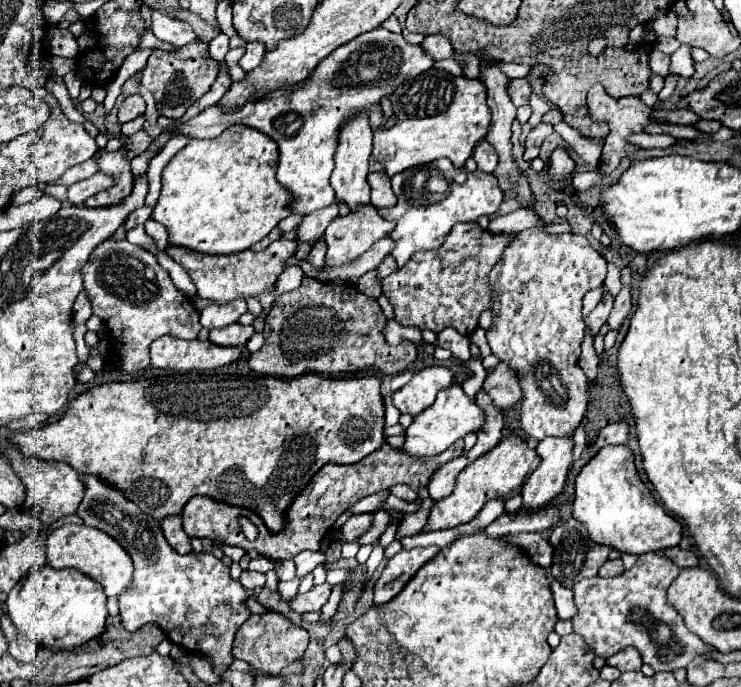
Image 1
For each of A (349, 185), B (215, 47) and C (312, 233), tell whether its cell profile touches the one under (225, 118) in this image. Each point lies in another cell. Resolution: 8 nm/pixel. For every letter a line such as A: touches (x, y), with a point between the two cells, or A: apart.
A: touches (335, 151)
B: apart
C: touches (319, 208)

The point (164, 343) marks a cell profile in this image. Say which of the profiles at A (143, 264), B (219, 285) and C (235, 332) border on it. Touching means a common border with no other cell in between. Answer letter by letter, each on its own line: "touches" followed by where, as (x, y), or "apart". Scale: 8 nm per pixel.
A: touches (170, 336)
B: apart
C: touches (224, 345)

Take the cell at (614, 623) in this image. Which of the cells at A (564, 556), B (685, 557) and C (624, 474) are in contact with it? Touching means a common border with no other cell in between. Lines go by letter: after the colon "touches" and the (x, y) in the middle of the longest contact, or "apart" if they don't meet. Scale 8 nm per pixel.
A: touches (583, 578)
B: touches (672, 561)
C: touches (646, 552)

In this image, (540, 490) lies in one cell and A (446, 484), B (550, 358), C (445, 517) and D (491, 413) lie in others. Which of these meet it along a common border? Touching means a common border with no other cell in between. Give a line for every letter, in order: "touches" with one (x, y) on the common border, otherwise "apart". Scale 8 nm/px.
A: apart
B: touches (553, 436)
C: touches (533, 470)
D: apart

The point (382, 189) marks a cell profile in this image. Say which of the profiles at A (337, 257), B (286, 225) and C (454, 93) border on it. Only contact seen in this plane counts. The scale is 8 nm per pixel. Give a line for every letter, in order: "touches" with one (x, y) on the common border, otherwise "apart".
A: touches (373, 205)
B: apart
C: touches (386, 172)

